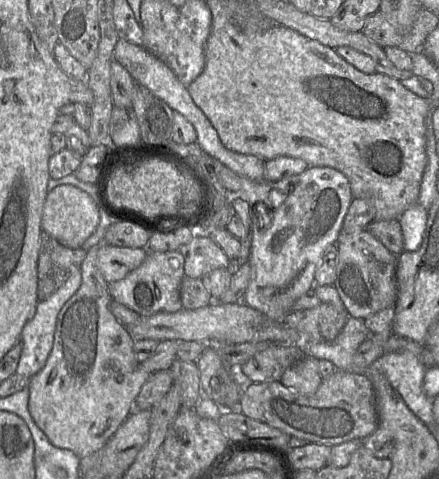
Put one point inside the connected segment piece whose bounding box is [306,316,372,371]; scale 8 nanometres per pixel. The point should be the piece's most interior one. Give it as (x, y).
(341, 351)

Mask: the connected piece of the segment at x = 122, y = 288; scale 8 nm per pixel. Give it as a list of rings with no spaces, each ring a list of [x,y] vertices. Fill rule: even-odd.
[[[177,251],[152,252],[125,278],[109,284],[111,300],[117,301],[138,313],[141,317],[159,312],[175,313],[182,309],[180,285],[184,275],[184,257]]]

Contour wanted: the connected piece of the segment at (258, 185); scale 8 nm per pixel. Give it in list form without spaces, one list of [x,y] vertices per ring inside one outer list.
[[[212,158],[212,164],[221,183],[231,195],[242,198],[252,207],[249,257],[251,276],[243,302],[267,319],[284,324],[286,316],[293,311],[295,302],[315,285],[314,275],[321,257],[329,246],[335,245],[342,231],[353,199],[350,183],[345,175],[329,167],[309,166],[300,174],[270,182],[254,181],[241,176],[215,158]]]

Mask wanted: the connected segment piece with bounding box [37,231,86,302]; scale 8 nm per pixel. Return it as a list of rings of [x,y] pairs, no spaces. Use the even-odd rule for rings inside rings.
[[[42,231],[37,264],[39,302],[49,298],[76,270],[79,270],[85,256],[84,249],[64,246]]]

